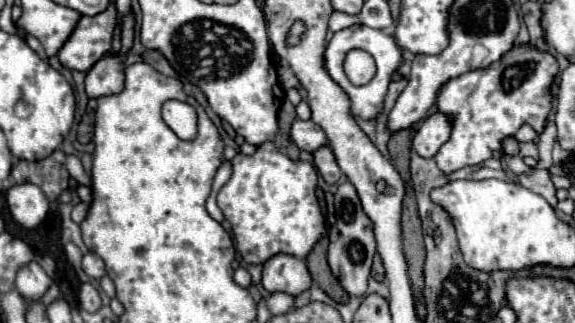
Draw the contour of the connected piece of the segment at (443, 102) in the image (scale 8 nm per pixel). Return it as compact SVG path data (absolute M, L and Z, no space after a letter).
M530 43L514 45L504 53L502 61L486 69L468 71L450 79L438 93L438 111L454 115L450 139L434 155L438 169L444 173L458 171L466 165L480 165L502 149L502 139L516 135L528 123L538 135L546 127L552 111L552 83L558 75L558 61L548 51L538 51Z

